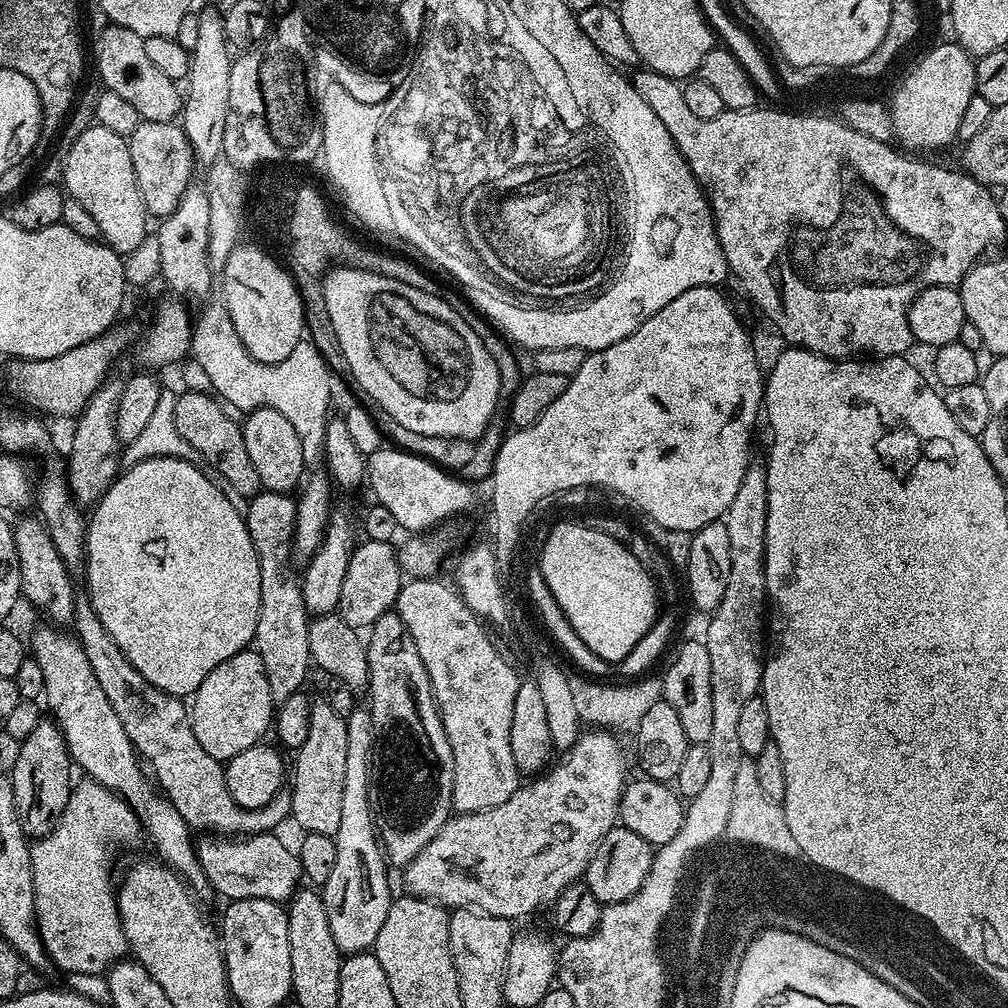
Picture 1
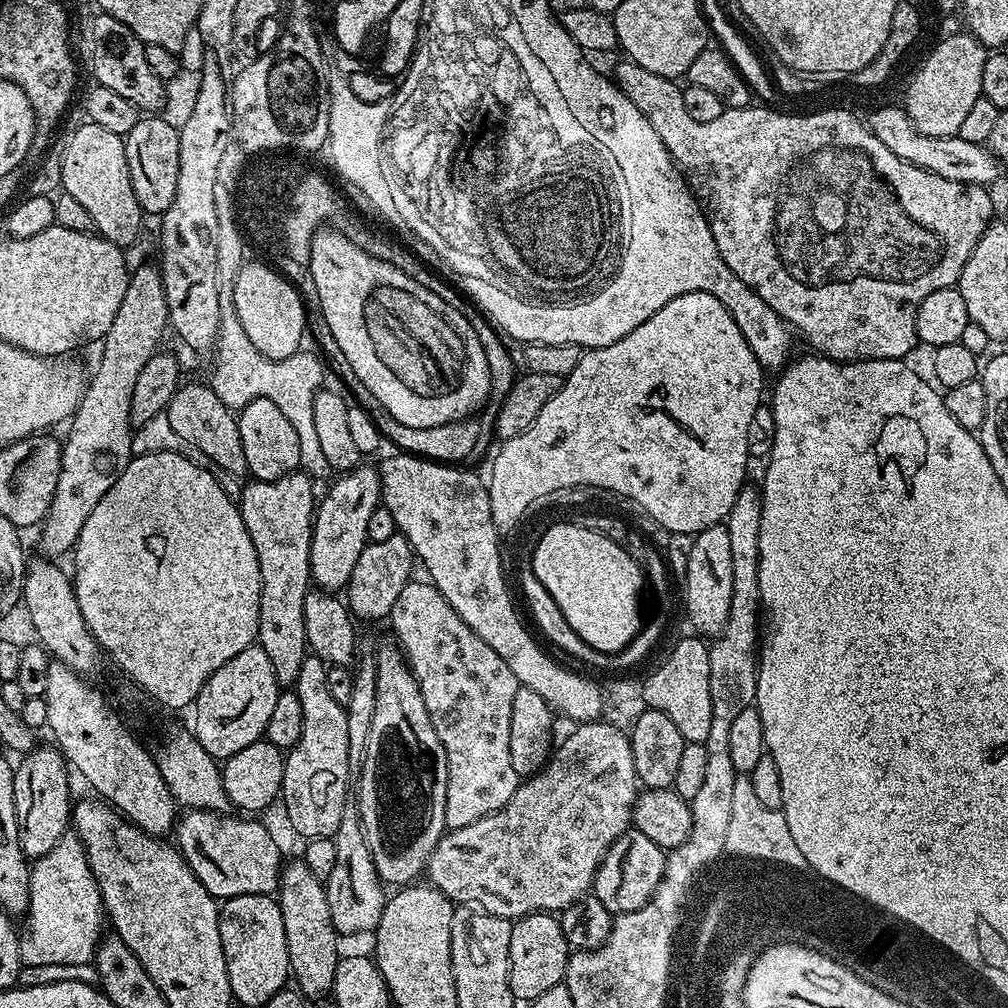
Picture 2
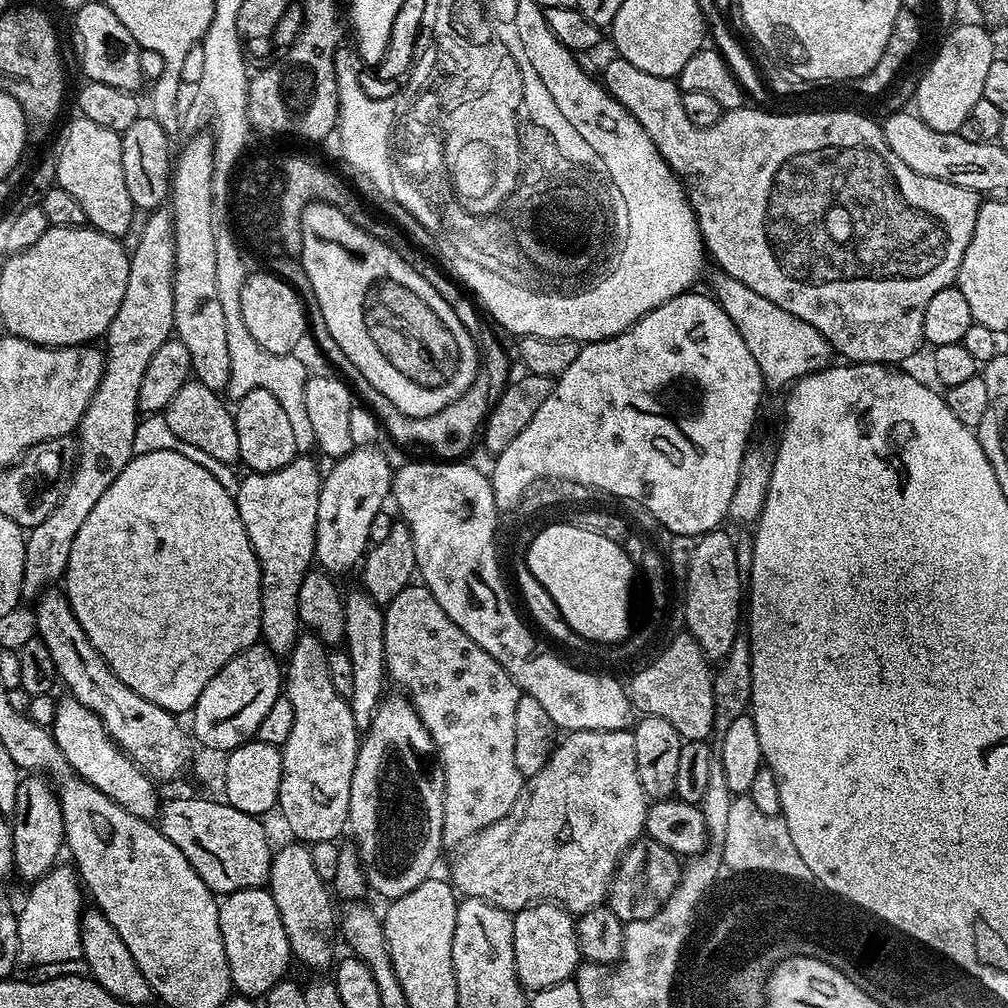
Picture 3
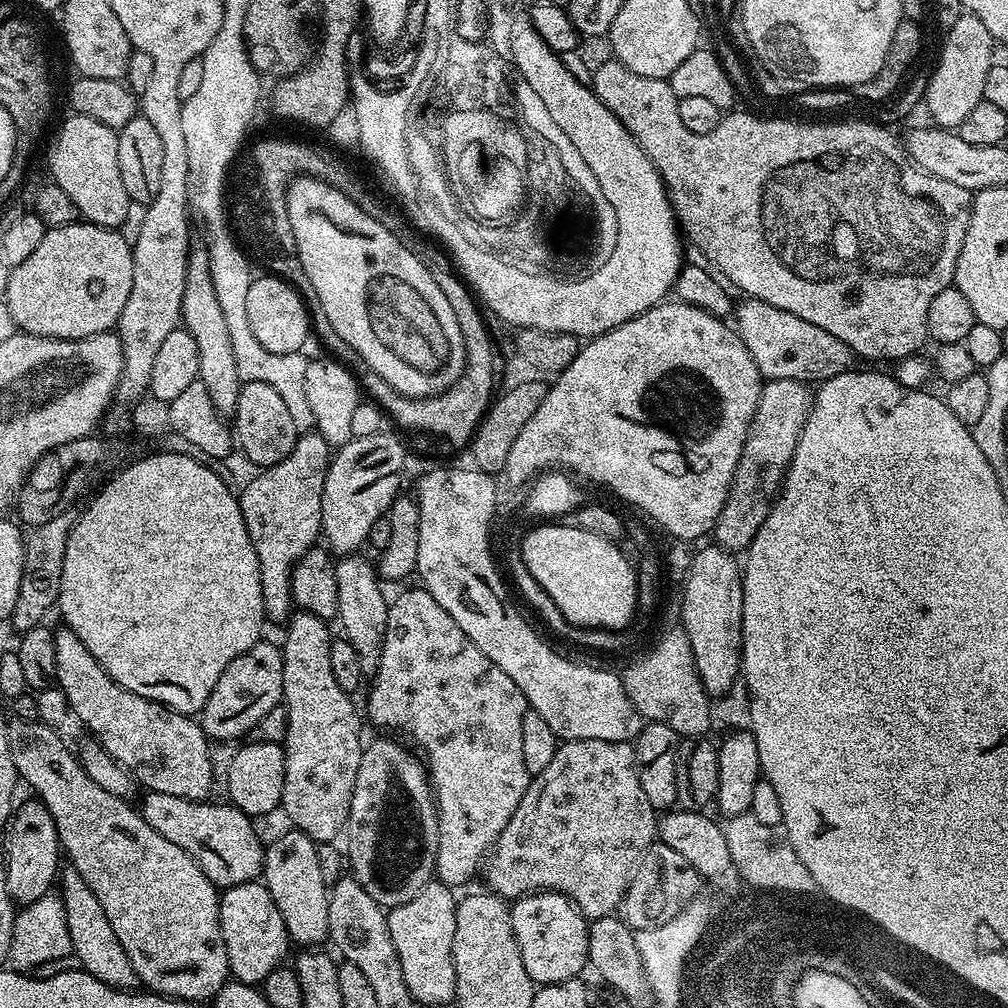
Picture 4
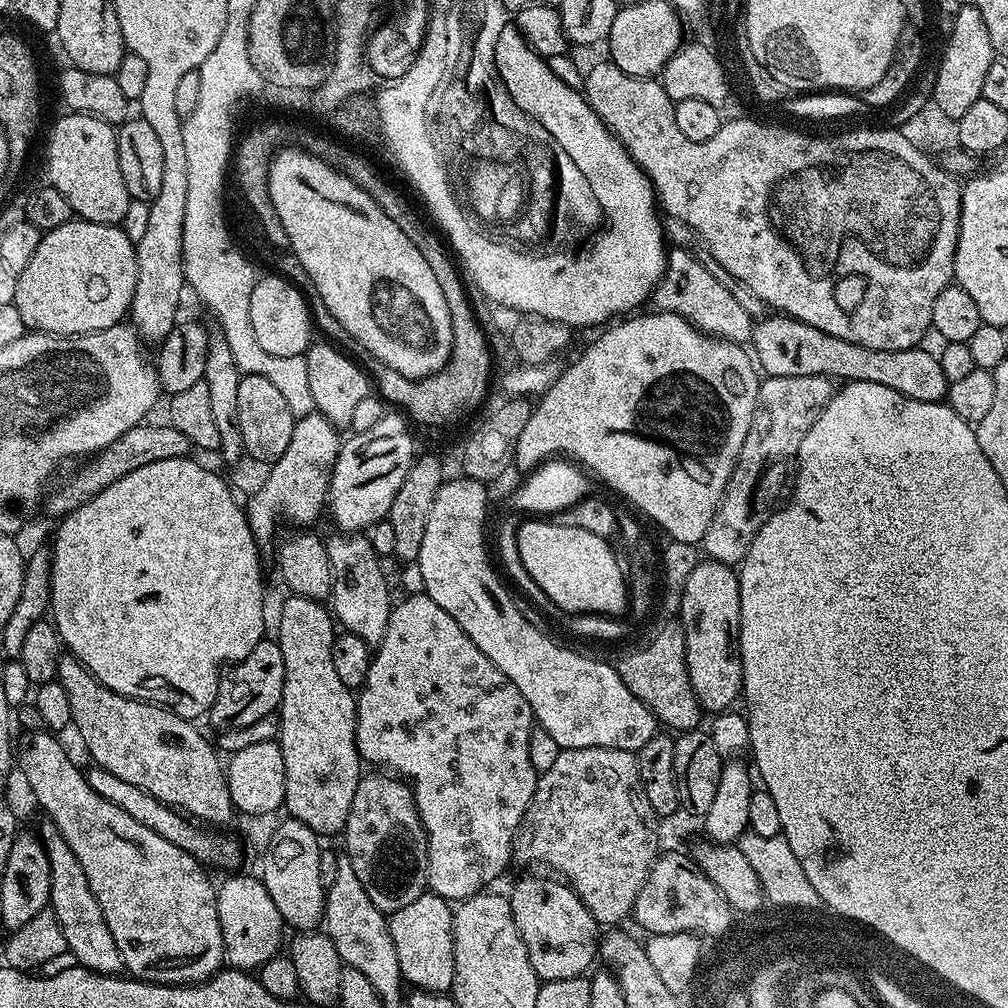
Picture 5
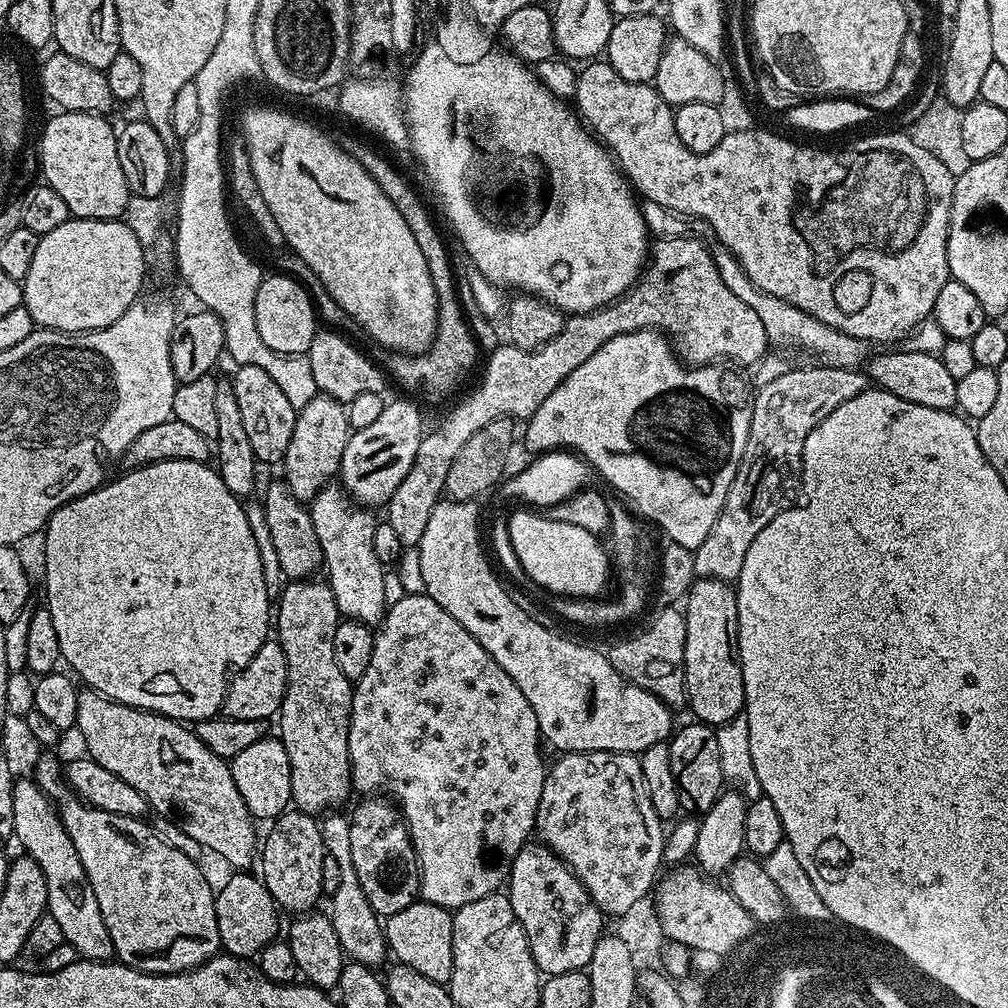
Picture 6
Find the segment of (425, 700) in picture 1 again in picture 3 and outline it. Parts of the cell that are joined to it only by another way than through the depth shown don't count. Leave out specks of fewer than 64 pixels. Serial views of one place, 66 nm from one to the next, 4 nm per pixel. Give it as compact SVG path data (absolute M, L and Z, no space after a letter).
M396 694L400 696L385 695L376 713L372 719L372 724L367 732L363 733L360 741L360 749L358 750L358 758L354 762L354 778L350 778L350 810L348 811L348 828L356 841L354 847L357 854L360 855L360 864L364 867L364 876L368 879L368 887L374 893L385 896L385 901L391 902L402 898L402 894L410 894L410 890L414 890L418 886L422 886L422 882L426 882L435 872L436 859L440 856L440 848L445 847L444 842L444 768L440 765L440 755L436 752L434 746L434 738L430 738L430 734L426 730L426 726L422 722L422 718L418 718L416 708L412 705L412 701L407 695Z

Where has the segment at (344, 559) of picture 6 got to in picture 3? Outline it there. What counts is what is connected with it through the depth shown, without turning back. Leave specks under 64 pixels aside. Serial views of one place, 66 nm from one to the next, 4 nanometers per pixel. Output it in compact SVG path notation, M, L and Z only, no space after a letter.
M367 592L347 593L344 596L344 617L346 630L344 644L350 654L350 662L354 665L354 694L348 700L350 710L354 714L354 726L362 734L372 724L386 689L386 638L384 637L384 608L377 604Z

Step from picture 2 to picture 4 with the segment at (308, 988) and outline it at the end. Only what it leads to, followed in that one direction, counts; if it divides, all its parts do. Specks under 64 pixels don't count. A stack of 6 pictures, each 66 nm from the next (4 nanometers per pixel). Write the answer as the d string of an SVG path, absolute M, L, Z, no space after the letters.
M287 830L264 849L262 883L270 890L278 914L282 914L293 945L320 946L328 940L330 930L329 885L322 882L322 870L318 866L318 844L305 832Z

